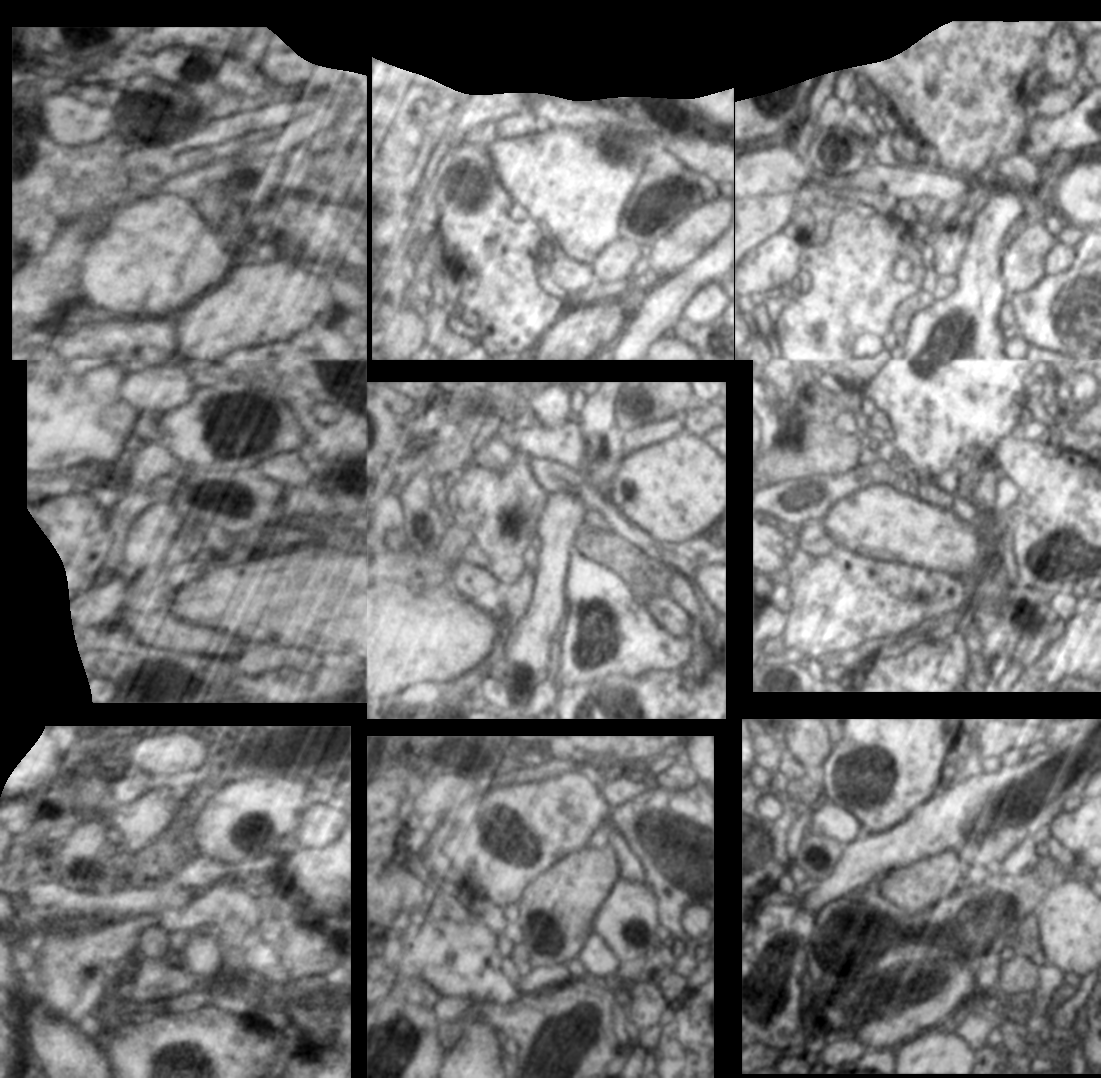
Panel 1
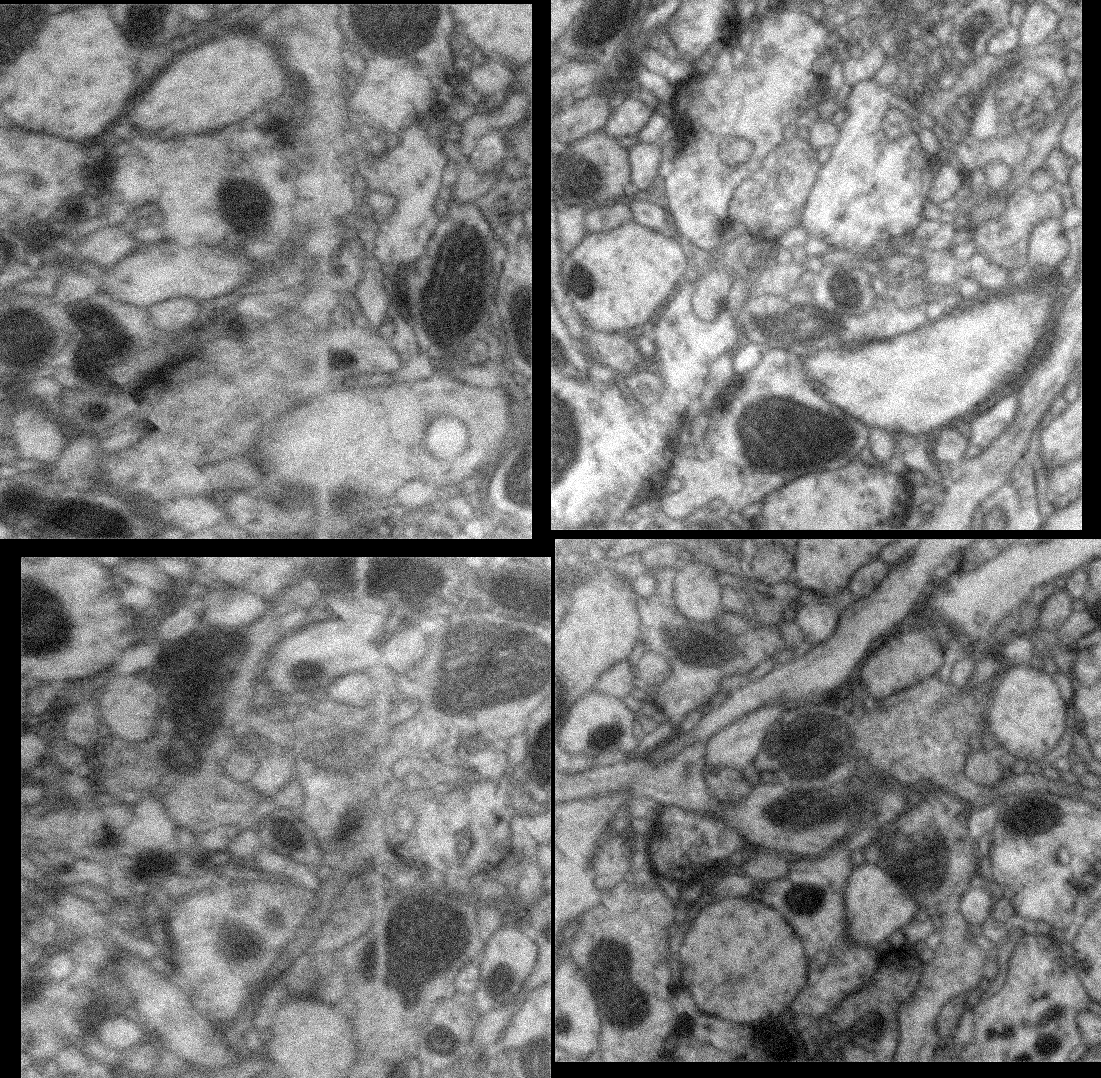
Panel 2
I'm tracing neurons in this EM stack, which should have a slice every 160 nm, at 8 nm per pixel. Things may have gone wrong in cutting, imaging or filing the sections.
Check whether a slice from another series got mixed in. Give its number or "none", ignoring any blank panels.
none

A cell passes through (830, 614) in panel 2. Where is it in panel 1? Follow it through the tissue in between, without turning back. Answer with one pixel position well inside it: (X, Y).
(833, 821)

